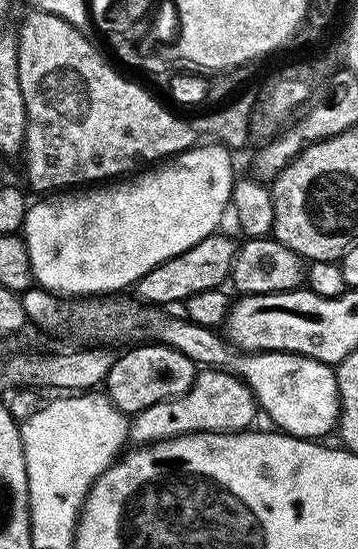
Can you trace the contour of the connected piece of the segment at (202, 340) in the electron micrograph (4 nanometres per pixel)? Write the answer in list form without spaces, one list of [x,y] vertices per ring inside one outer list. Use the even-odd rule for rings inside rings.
[[[40,289],[24,292],[23,298],[26,320],[45,331],[57,331],[62,327],[75,338],[82,339],[80,342],[85,345],[129,345],[145,340],[164,343],[202,368],[220,369],[241,376],[253,390],[259,407],[271,415],[275,427],[284,434],[317,441],[336,428],[341,402],[337,392],[337,376],[330,364],[286,351],[239,351],[236,347],[230,347],[214,328],[192,323],[180,314],[168,315],[165,312],[168,310],[160,306],[146,305],[132,298],[77,297],[72,301],[62,301],[54,292]]]

